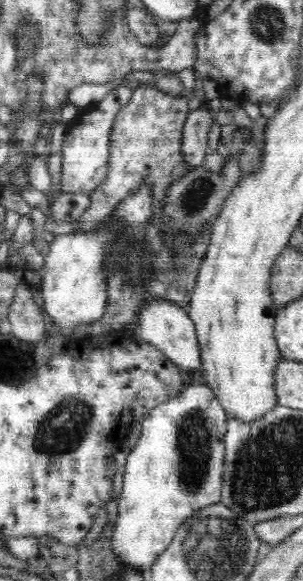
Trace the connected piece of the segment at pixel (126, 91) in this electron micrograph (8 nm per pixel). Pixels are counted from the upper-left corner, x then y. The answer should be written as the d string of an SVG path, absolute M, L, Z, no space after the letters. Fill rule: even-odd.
M119 86L109 92L101 101L88 103L77 113L74 122L69 124L66 130L65 139L61 146L61 190L86 195L92 194L94 190L99 191L108 172L110 132L112 132L114 120L116 120L118 112L129 103L133 92L133 88Z

